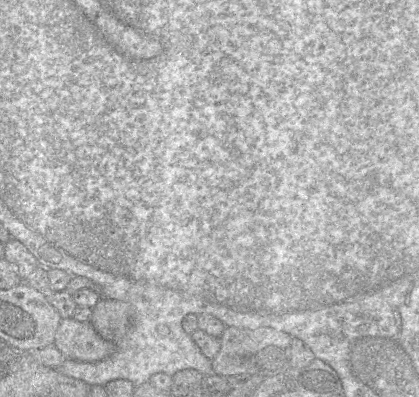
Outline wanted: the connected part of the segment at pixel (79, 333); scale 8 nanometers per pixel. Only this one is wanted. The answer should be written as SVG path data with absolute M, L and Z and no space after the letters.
M62 318L55 334L55 346L66 360L101 361L116 350L116 344L103 339L90 322Z

